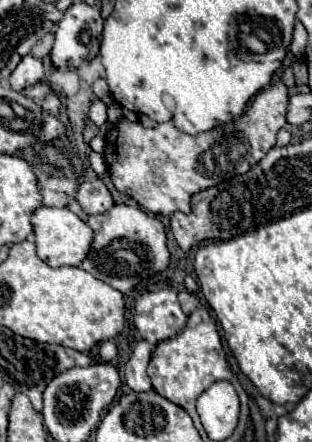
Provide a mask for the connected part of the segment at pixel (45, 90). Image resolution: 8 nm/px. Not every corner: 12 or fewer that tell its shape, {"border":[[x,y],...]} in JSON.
{"border":[[35,83],[21,93],[43,101],[47,95],[53,95],[49,85]]}

